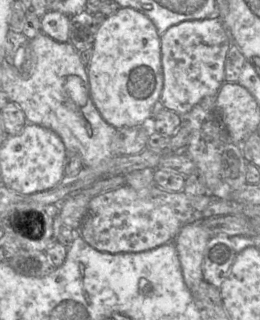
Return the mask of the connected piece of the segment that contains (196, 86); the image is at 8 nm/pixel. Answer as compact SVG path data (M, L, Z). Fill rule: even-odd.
M207 18L180 22L168 28L161 40L163 88L160 101L164 108L185 115L207 96L217 95L225 82L225 62L232 39L222 18Z

